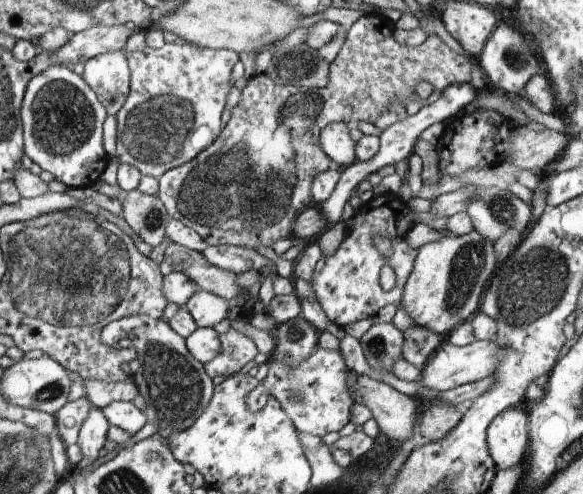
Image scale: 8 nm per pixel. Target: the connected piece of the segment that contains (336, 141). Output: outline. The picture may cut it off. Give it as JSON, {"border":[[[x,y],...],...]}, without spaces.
{"border":[[[331,122],[320,133],[323,151],[332,159],[334,166],[350,166],[357,161],[355,155],[356,143],[349,136],[349,122]]]}

